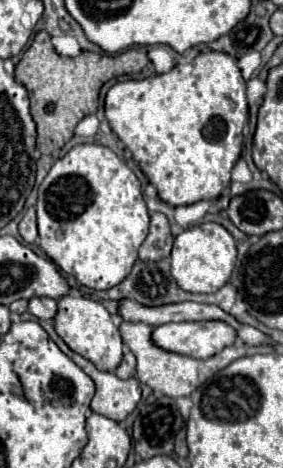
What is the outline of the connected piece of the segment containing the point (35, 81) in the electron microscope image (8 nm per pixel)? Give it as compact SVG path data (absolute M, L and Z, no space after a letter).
M40 30L34 36L30 48L24 52L22 60L16 64L16 80L24 84L30 94L30 110L38 126L38 150L42 154L52 154L54 150L60 150L74 136L76 124L84 116L96 114L102 80L110 80L120 74L140 72L150 62L144 46L126 50L118 56L104 54L104 62L98 54L92 52L82 52L78 58L62 58L54 50L50 38L52 36L46 30Z

